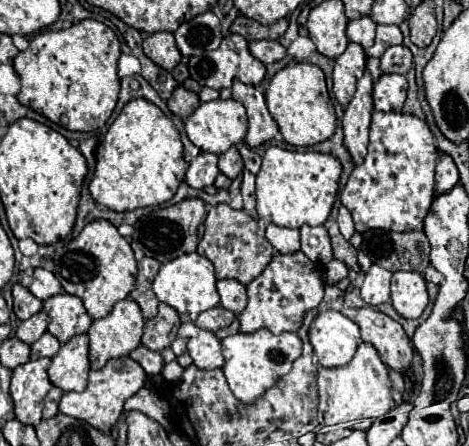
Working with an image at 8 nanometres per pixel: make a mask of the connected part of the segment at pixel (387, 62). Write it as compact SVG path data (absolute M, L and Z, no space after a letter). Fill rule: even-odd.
M394 45L386 49L386 53L380 57L380 69L382 73L400 73L406 75L412 67L412 53L404 45Z

